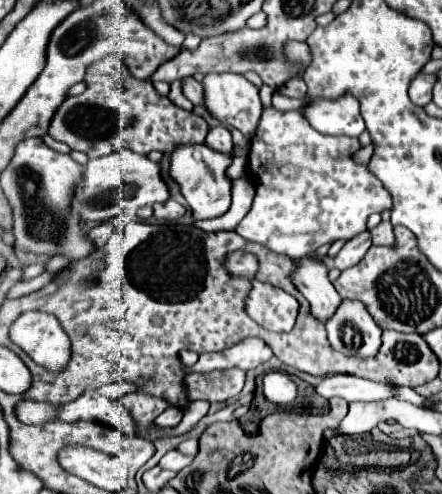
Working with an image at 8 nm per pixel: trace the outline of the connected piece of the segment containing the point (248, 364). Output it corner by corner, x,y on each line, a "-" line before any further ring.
246,338
240,340
236,346
226,348
222,352
212,354
200,354
200,360
196,366
188,368
186,372
212,372
212,370
228,370
228,368
240,368
250,370
256,368
272,358
272,350
268,344
264,344
260,338

